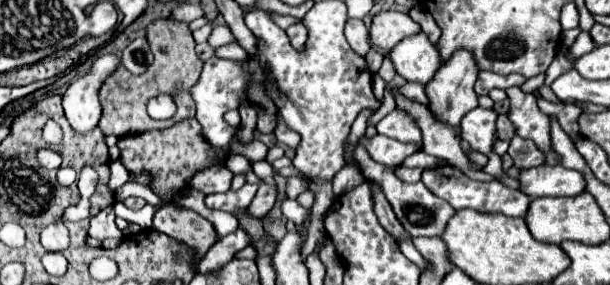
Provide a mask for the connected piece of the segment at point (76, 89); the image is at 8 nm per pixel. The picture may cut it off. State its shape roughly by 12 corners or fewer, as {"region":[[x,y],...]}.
{"region":[[98,57],[90,73],[64,93],[64,113],[76,133],[98,127],[98,89],[118,63]]}

